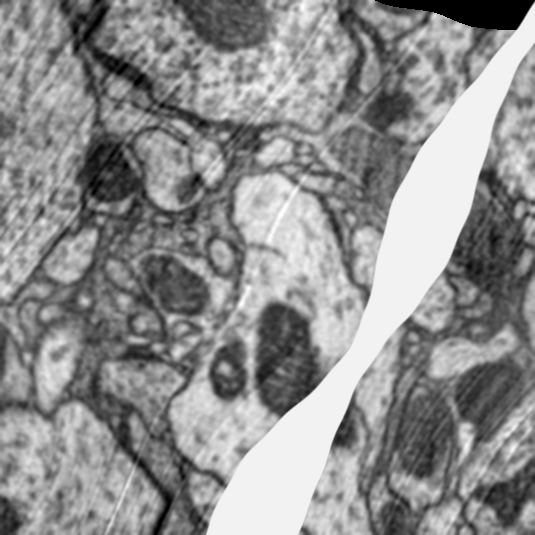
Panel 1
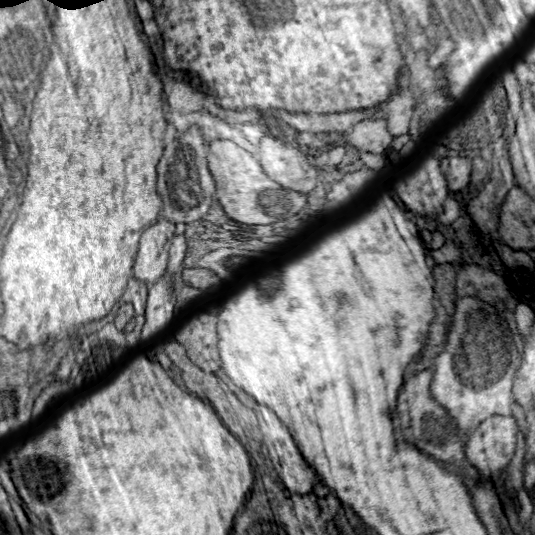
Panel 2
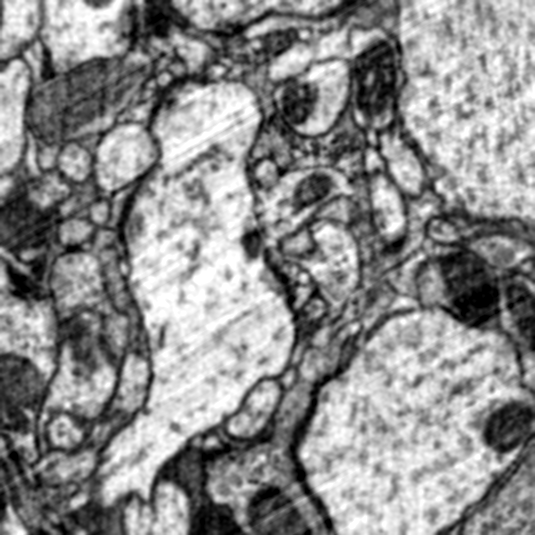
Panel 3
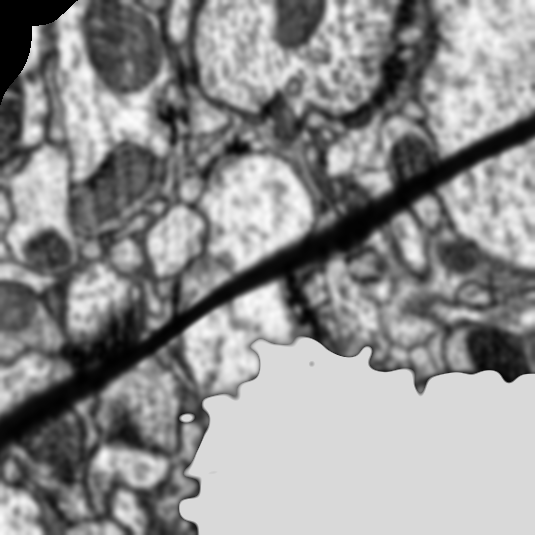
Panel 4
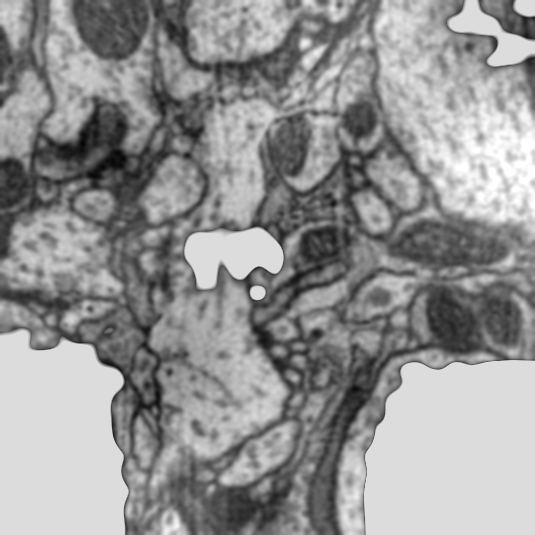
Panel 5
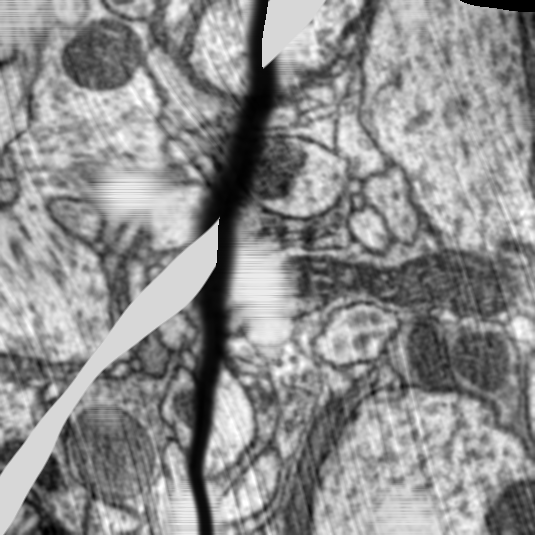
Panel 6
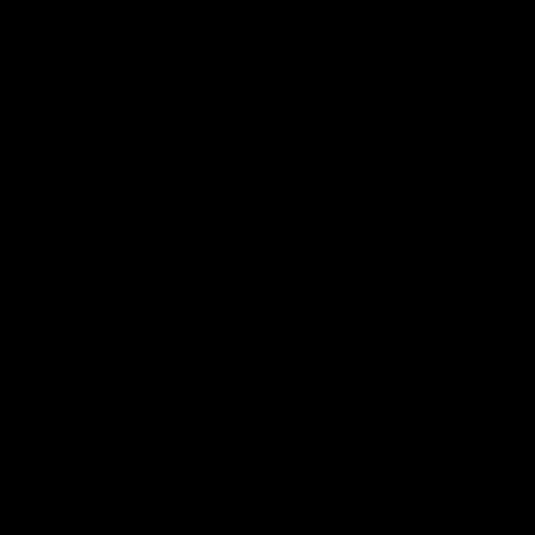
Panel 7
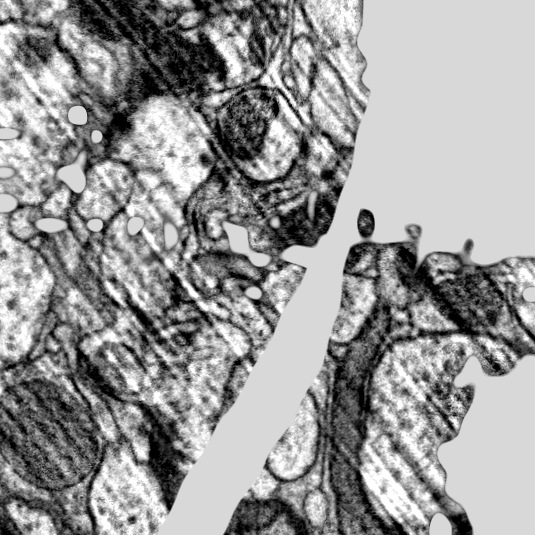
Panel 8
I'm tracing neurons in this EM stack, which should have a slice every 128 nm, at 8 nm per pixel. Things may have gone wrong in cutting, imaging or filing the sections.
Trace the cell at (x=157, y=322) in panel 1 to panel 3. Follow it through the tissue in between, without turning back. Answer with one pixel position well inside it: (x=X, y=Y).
(x=301, y=242)

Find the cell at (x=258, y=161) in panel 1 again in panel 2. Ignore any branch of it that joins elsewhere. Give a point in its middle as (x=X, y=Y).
(x=375, y=136)

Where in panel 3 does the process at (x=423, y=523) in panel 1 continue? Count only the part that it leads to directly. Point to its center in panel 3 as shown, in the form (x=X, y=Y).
(x=64, y=433)

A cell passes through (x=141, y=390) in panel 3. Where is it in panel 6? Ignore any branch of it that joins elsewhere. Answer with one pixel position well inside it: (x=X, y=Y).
(x=175, y=460)

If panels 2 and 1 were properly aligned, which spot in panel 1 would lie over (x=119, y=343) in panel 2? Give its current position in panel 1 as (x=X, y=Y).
(x=16, y=326)

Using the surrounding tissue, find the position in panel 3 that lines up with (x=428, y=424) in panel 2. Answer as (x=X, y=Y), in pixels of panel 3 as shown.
(x=120, y=397)

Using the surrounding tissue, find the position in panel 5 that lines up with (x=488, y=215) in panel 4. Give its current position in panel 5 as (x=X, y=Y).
(x=479, y=211)

